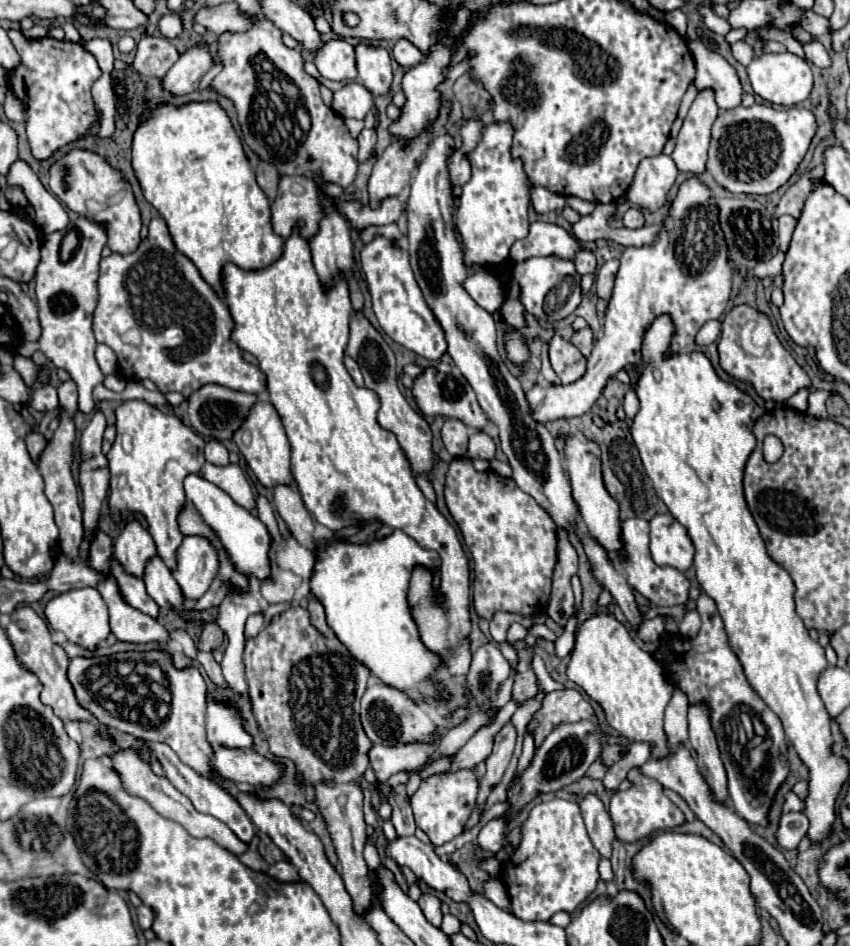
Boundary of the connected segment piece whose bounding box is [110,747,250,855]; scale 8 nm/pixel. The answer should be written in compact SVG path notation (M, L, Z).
M128 747L128 749L118 749L118 751L114 751L114 753L110 755L110 759L112 759L114 771L116 771L116 773L120 775L120 779L122 779L122 787L124 787L126 793L148 801L160 815L164 815L164 817L180 823L192 837L198 837L198 839L200 839L200 837L210 837L210 839L214 839L220 847L228 849L228 851L234 853L234 855L242 855L242 853L250 847L248 843L242 843L222 821L214 819L212 815L204 815L204 813L196 811L194 805L190 803L190 799L188 799L186 795L182 795L166 777L154 775L152 769L150 769L150 763L148 763L148 761L142 761L142 757L140 757L140 753L138 753L136 749L132 749L132 747Z

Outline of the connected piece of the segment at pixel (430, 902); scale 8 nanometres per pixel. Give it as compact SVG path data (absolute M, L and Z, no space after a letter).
M422 893L420 899L418 899L418 905L422 907L422 913L426 915L426 919L428 919L434 927L440 927L440 923L442 923L440 899L434 897L432 893Z

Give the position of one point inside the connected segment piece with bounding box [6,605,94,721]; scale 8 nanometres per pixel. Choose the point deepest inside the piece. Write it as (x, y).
(29, 635)

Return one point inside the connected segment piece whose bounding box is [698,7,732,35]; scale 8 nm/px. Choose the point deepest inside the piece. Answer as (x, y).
(720, 26)

